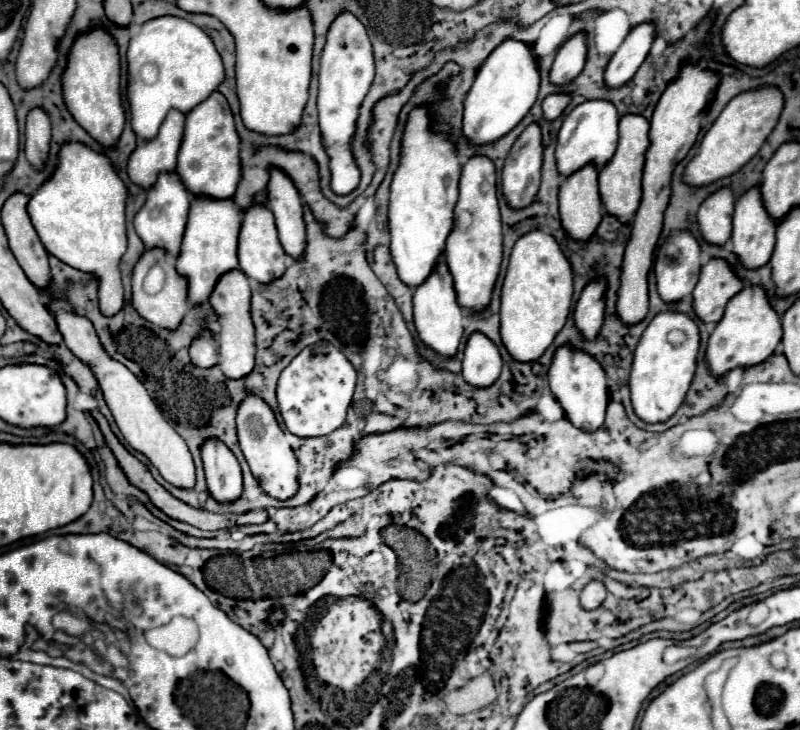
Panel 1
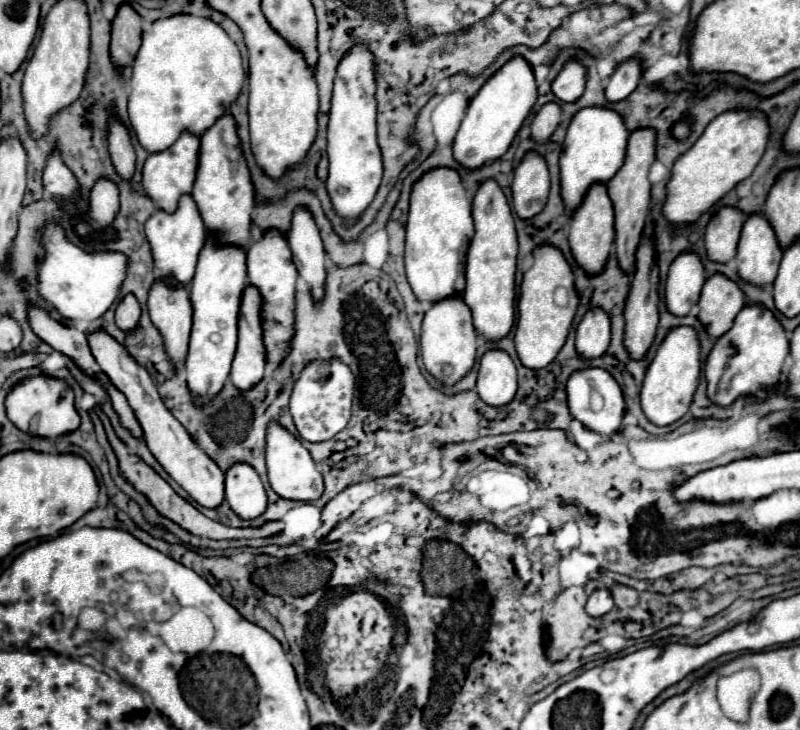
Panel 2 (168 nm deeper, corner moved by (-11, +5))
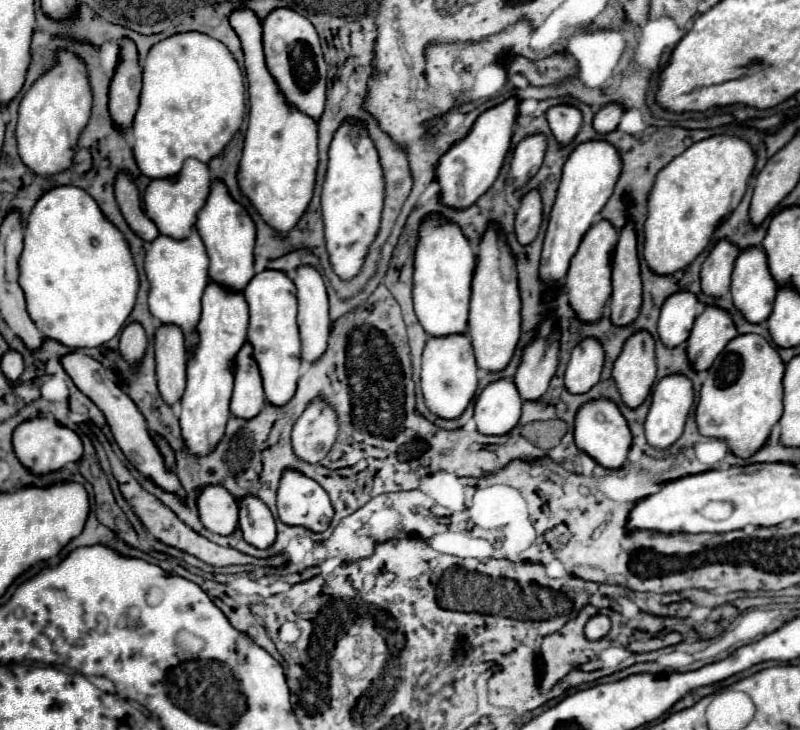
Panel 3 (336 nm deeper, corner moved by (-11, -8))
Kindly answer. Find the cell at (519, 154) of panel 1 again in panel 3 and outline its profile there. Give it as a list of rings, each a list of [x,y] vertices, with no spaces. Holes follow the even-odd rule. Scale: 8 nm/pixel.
[[[537,190],[527,192],[521,198],[521,206],[515,218],[515,234],[519,244],[527,246],[535,240],[541,226],[541,196]]]

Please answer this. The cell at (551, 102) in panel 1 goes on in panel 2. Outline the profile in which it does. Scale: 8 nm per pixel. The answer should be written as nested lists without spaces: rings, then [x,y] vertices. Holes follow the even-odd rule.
[[[547,103],[541,107],[541,111],[535,115],[533,123],[531,123],[531,137],[535,141],[547,141],[553,131],[557,129],[561,121],[561,107],[559,103]]]

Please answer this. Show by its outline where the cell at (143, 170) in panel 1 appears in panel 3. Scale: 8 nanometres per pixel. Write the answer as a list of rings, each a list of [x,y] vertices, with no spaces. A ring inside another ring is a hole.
[[[189,158],[185,162],[181,174],[177,174],[177,178],[151,180],[151,184],[147,186],[145,196],[143,196],[145,214],[155,222],[155,226],[159,228],[161,234],[175,238],[175,240],[183,240],[191,234],[191,230],[197,222],[197,214],[207,202],[209,188],[211,188],[211,174],[209,174],[207,164],[197,162],[195,158]]]

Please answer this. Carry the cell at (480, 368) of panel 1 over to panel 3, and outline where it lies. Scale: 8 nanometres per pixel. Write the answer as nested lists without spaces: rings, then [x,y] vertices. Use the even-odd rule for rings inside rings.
[[[511,380],[489,384],[475,402],[475,424],[485,436],[503,436],[511,432],[521,416],[521,396]]]

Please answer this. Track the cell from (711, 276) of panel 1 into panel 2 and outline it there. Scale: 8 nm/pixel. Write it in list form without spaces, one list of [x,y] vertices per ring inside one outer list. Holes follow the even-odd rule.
[[[723,273],[711,275],[701,291],[699,319],[711,337],[721,337],[731,329],[733,319],[745,305],[745,293]]]

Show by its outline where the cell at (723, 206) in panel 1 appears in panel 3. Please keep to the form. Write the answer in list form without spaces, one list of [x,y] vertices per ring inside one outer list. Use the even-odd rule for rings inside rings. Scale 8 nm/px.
[[[719,240],[717,246],[709,252],[701,270],[701,290],[707,296],[721,298],[731,284],[731,272],[739,250],[729,240]]]

